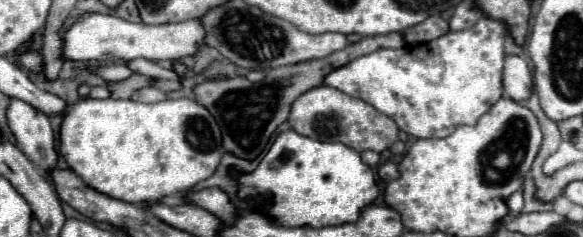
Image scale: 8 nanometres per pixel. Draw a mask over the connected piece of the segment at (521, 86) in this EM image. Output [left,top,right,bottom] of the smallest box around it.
[504,55,532,101]

